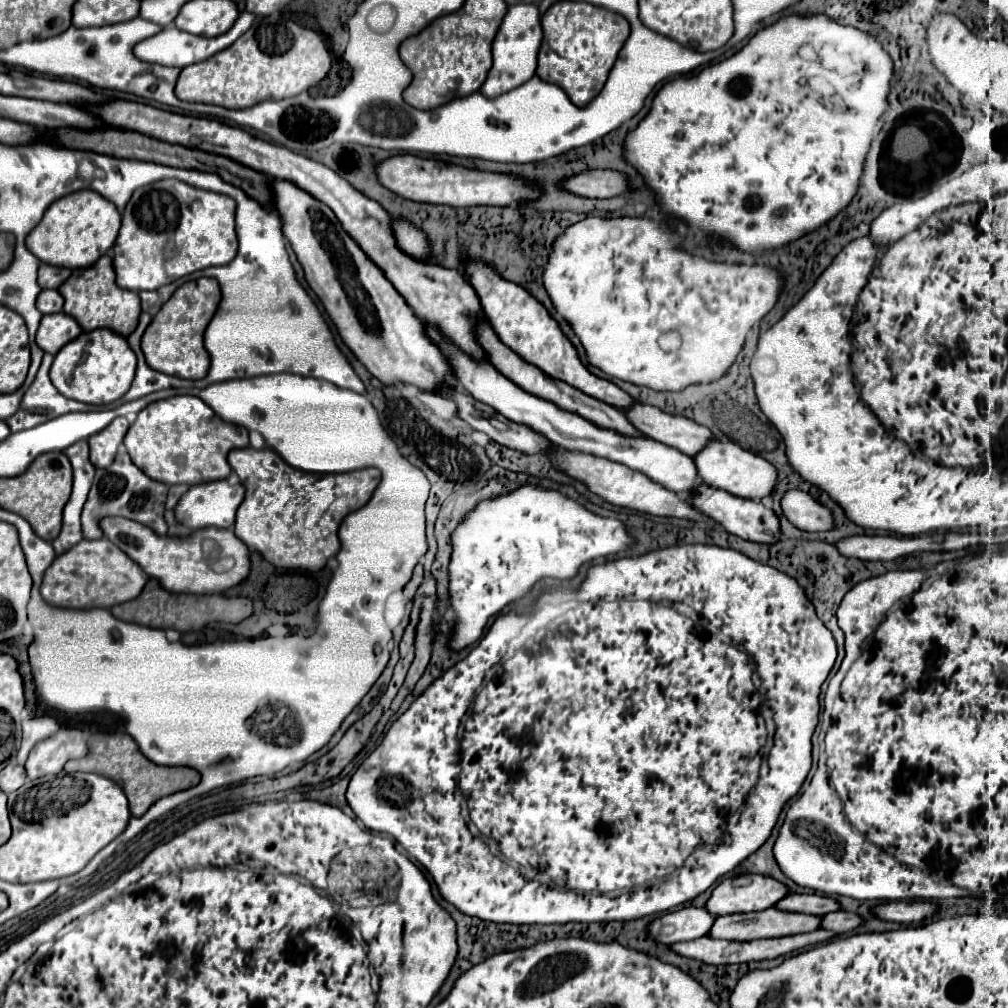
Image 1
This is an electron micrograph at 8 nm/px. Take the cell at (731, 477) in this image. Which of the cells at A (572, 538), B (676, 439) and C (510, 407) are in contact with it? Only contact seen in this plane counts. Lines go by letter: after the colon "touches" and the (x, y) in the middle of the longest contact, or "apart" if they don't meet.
A: apart
B: touches (702, 446)
C: touches (695, 468)

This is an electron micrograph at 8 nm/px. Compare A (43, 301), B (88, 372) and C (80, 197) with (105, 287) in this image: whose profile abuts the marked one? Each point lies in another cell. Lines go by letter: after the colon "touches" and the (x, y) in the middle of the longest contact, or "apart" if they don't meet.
A: touches (62, 297)
B: touches (108, 329)
C: touches (92, 264)

